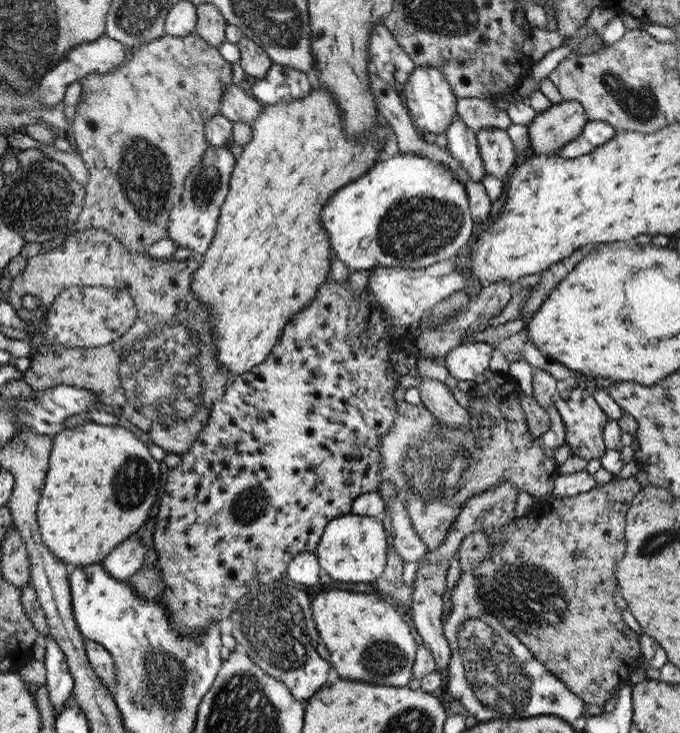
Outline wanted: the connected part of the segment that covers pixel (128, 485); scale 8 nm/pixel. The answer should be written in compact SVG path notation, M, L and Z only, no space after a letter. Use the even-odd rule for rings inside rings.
M84 422L54 436L49 470L46 496L42 496L42 508L38 508L37 516L42 520L42 536L46 536L46 544L50 544L50 548L54 548L54 552L58 552L58 556L62 556L60 559L71 568L102 563L122 540L132 537L146 522L160 490L160 462L130 430L119 424Z

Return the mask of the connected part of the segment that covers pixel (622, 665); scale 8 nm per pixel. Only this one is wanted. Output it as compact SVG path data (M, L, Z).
M636 476L630 478L614 477L610 482L599 485L588 492L578 493L576 496L562 496L557 493L542 498L542 503L538 508L533 508L529 513L520 518L512 520L508 524L500 525L488 530L484 530L485 536L492 536L494 542L498 544L496 551L492 551L490 557L486 557L482 563L474 567L474 580L478 584L478 594L482 598L482 604L488 608L490 614L494 614L504 628L508 628L524 646L526 646L535 658L557 679L566 683L571 692L580 698L584 704L597 704L604 707L618 690L618 684L622 682L622 676L630 676L639 668L641 651L639 643L636 642L636 634L630 630L628 624L622 618L622 609L616 606L614 600L614 589L618 588L616 578L616 563L625 555L626 552L626 512L631 505L631 501L641 489L640 482Z

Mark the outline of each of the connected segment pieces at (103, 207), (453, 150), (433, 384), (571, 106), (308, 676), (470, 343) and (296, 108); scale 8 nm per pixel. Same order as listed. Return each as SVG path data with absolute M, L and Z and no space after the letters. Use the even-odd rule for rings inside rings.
M195 32L183 37L173 37L165 34L161 38L154 39L146 45L140 45L132 49L132 57L124 59L118 67L114 67L110 73L90 73L86 78L80 80L82 86L82 98L74 108L74 120L70 123L70 135L76 142L77 153L83 158L86 169L89 171L88 182L85 185L85 199L79 218L70 228L67 237L77 231L88 228L101 229L118 237L118 241L128 249L130 253L147 253L150 245L168 238L167 224L169 223L169 212L174 203L181 199L181 193L185 189L185 179L194 166L197 166L203 157L210 153L211 148L205 137L206 121L220 112L222 93L228 85L238 83L239 75L237 68L226 62L219 53L218 47L210 46L199 34Z
M454 116L445 134L449 154L459 163L467 178L471 182L482 183L487 173L472 128L468 128L460 116Z
M420 374L415 377L415 380L423 405L428 411L434 413L434 417L440 423L469 429L470 415L454 399L454 395L450 393L450 389L443 381L432 379L432 377L422 377Z
M563 100L536 114L530 127L532 156L555 156L564 143L581 134L588 122L584 105L577 100Z
M284 580L261 584L238 599L229 619L232 622L232 636L236 639L238 647L242 648L263 672L286 684L296 701L305 703L306 698L310 698L314 692L322 688L322 684L326 684L330 664L322 660L317 652L319 635L312 620L310 600L308 594L300 588L302 587L298 584Z
M473 338L454 347L443 357L448 374L454 376L462 386L470 387L476 376L489 367L494 348Z
M320 87L312 88L310 93L304 95L304 97L288 101L288 103L263 104L262 113L252 121L251 141L243 146L242 154L236 160L235 168L229 181L229 192L224 200L224 204L222 204L222 208L220 208L221 214L216 233L214 233L214 238L212 238L208 250L199 259L199 266L191 282L193 294L199 298L198 301L202 301L208 307L208 313L210 313L214 341L216 341L216 347L218 347L218 354L216 354L218 365L222 365L230 375L238 376L244 374L252 367L264 362L266 357L272 352L272 348L278 344L278 340L280 340L282 332L284 332L284 326L288 322L292 322L292 318L314 300L318 290L325 284L326 276L330 275L332 247L330 247L328 232L323 228L323 222L320 220L320 214L322 214L324 206L328 204L330 196L336 190L340 190L342 186L351 184L360 176L366 175L371 166L375 165L377 160L380 160L380 156L384 154L386 142L388 142L388 136L390 136L390 123L383 118L382 114L378 115L378 118L380 118L376 119L378 125L374 125L374 129L370 133L358 135L358 137L350 137L344 131L344 121L342 121L342 115L340 115L338 101L334 99L334 93L324 89L324 87Z

